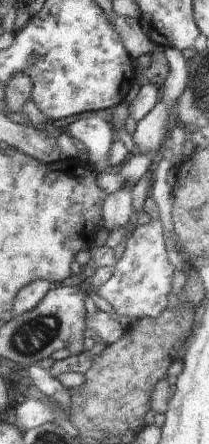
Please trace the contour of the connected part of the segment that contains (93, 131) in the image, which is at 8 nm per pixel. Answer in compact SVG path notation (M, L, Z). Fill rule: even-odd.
M90 116L90 118L82 118L76 122L65 126L64 130L54 130L54 134L58 132L66 132L72 136L75 142L82 142L88 149L89 159L99 168L99 172L113 171L107 163L109 157L110 146L116 138L116 128L113 123L106 121L100 116Z

